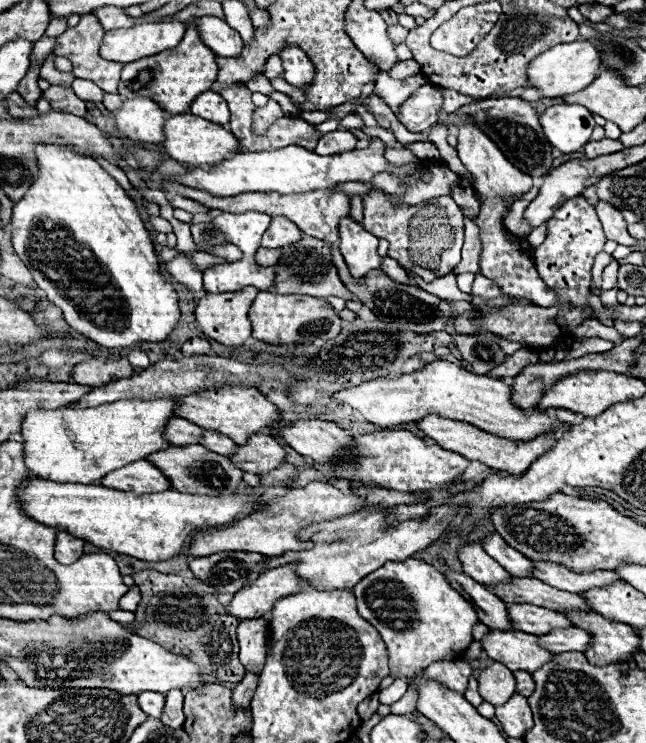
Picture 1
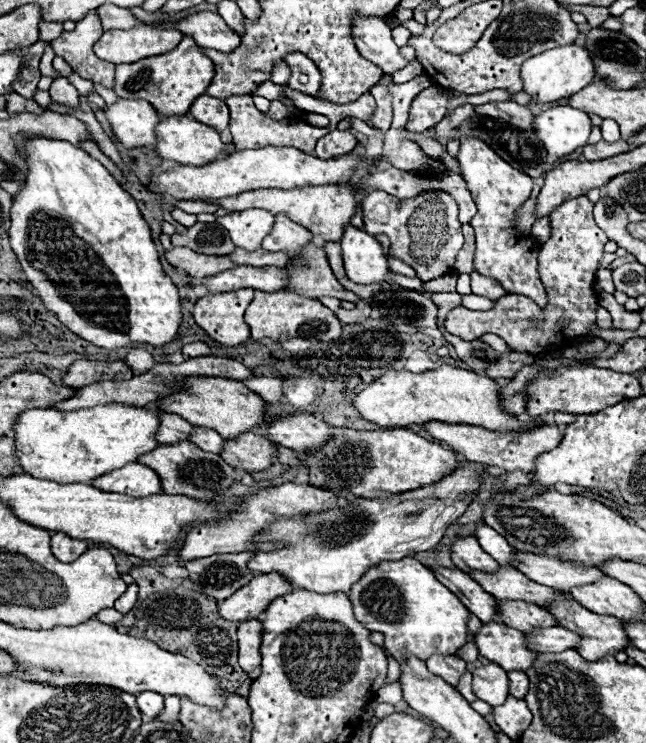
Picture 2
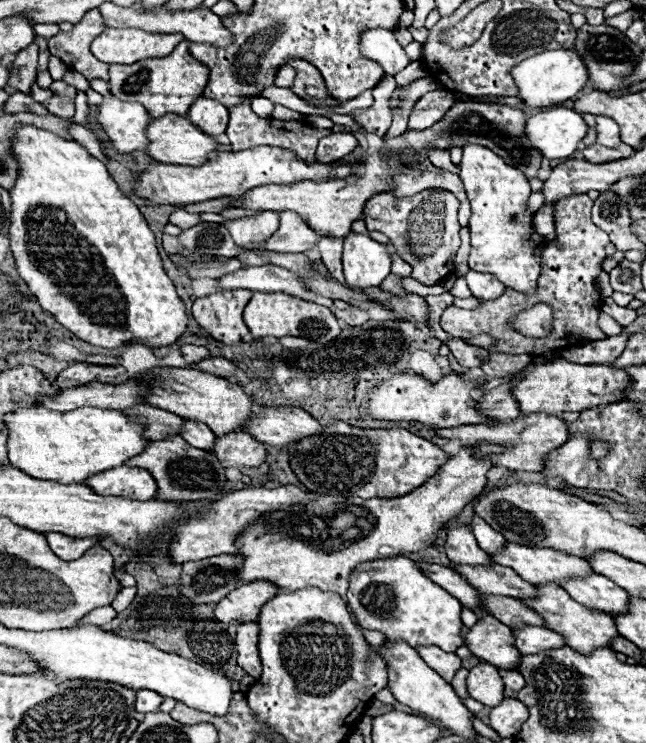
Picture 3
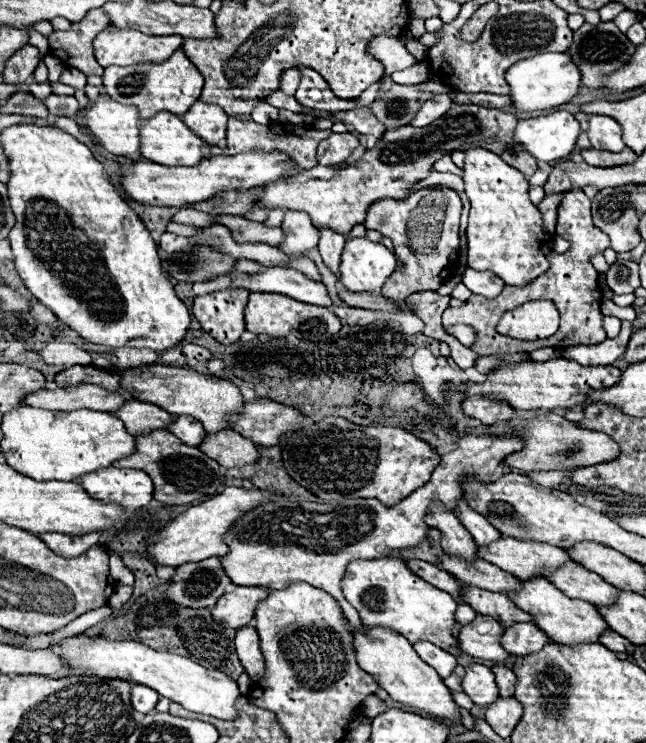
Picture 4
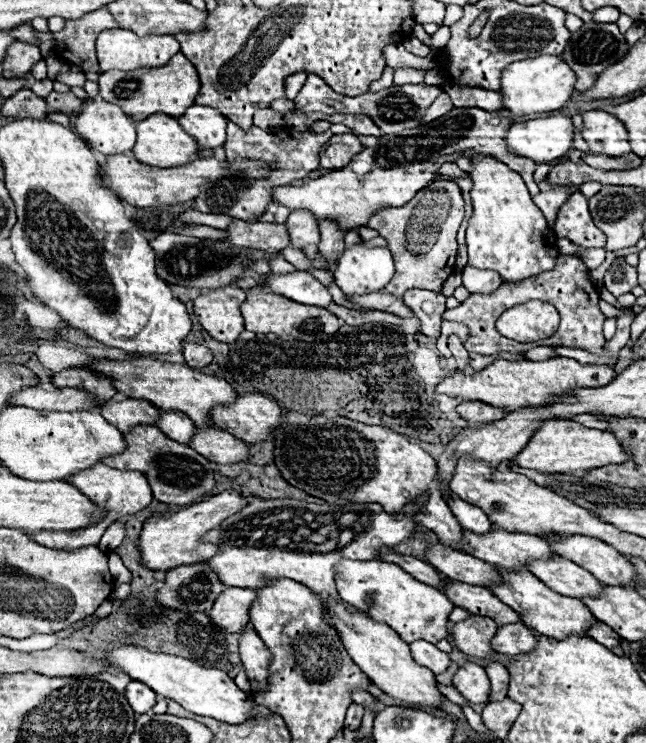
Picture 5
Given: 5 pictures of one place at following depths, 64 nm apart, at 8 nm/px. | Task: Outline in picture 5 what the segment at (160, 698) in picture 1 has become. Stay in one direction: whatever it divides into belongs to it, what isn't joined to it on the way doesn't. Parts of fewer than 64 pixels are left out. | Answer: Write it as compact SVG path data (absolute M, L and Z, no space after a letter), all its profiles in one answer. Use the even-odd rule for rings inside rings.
M130 682L126 686L126 698L130 706L134 708L134 712L138 714L146 714L156 704L156 692L144 686L142 682Z

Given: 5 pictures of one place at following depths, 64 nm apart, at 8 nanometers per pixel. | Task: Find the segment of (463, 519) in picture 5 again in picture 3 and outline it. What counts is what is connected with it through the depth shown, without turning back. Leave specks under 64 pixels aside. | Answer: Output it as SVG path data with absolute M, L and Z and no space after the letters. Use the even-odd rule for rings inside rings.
M474 516L470 526L472 526L472 532L474 532L474 536L478 540L478 546L482 550L486 550L488 554L496 554L496 552L504 550L504 544L506 544L504 536L498 534L496 530L492 530L480 516Z

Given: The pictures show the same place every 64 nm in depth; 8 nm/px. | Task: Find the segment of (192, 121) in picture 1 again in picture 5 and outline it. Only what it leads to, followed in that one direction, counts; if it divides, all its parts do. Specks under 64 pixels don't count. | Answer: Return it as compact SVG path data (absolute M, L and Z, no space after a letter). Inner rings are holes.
M152 114L150 118L140 120L136 124L136 132L138 132L138 138L136 138L136 146L134 146L134 156L142 164L170 168L170 166L188 164L198 158L198 152L200 152L198 142L182 130L182 126L178 124L176 118L172 118L168 114Z

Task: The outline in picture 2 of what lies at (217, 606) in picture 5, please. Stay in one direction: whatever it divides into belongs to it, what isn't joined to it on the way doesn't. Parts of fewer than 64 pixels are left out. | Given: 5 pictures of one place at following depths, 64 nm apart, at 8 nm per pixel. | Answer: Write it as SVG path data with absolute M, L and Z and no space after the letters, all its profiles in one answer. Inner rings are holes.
M260 574L254 576L250 584L236 590L230 598L220 604L220 616L228 620L254 620L270 606L272 600L292 592L292 584L282 574Z

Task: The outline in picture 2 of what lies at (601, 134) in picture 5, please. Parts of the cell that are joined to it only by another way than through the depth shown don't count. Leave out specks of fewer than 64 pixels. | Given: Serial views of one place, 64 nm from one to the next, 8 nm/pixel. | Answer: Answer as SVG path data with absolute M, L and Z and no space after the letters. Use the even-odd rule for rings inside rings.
M606 118L600 128L602 128L602 140L604 142L616 142L616 140L620 140L620 130L618 130L618 124L614 120Z

